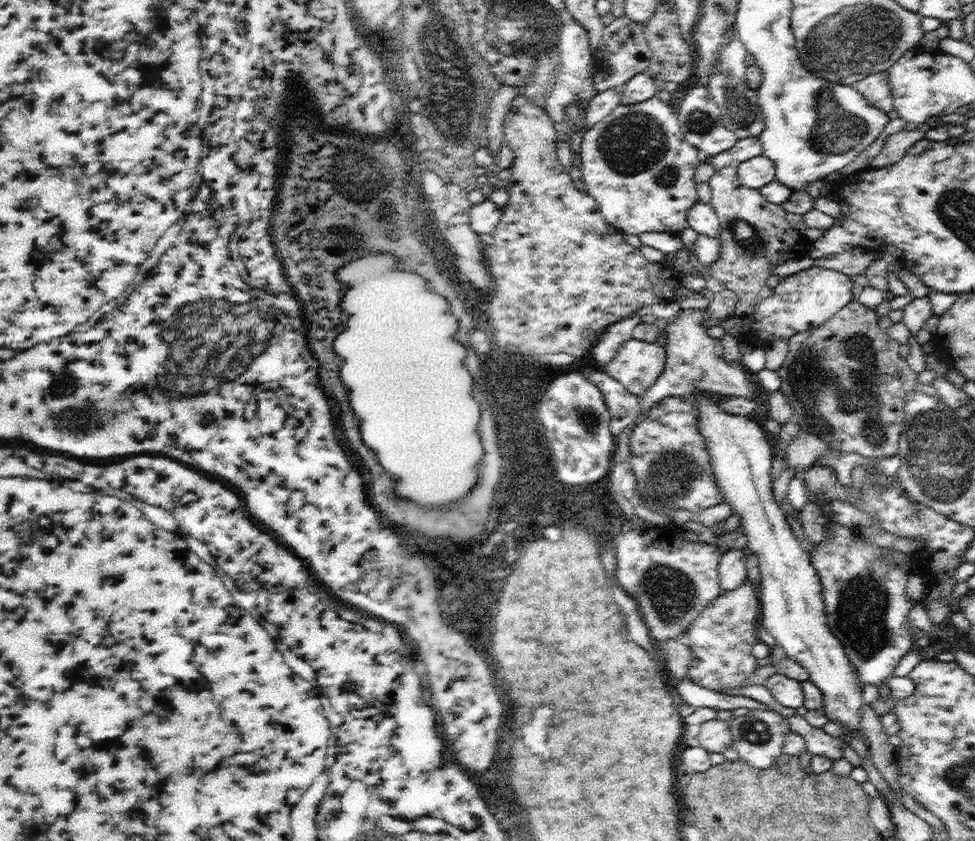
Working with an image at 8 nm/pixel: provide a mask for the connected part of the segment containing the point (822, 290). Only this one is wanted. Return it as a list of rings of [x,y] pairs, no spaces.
[[[813,266],[807,270],[795,272],[791,276],[785,276],[777,282],[769,298],[759,300],[753,312],[739,316],[745,326],[739,338],[745,344],[755,344],[765,350],[775,340],[789,340],[795,334],[815,330],[823,322],[827,322],[831,316],[835,316],[839,310],[849,306],[851,290],[853,290],[853,284],[849,280],[849,274],[843,274],[839,270],[825,270],[825,268]]]

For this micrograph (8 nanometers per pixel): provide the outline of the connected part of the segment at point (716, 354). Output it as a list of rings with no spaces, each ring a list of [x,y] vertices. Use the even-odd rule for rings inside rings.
[[[683,310],[679,318],[667,326],[667,346],[665,346],[665,368],[645,394],[639,396],[639,414],[645,416],[647,410],[663,398],[677,396],[689,398],[689,392],[699,386],[713,392],[715,396],[747,396],[757,398],[753,386],[753,374],[741,368],[741,364],[729,364],[723,360],[723,348],[719,340],[707,336],[707,322],[701,320],[699,310]]]

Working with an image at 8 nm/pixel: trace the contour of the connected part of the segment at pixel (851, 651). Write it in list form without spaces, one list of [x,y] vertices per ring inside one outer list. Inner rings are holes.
[[[827,522],[827,528],[833,534],[811,556],[811,566],[821,580],[827,628],[843,646],[859,682],[863,686],[881,686],[893,676],[899,660],[913,648],[907,610],[915,602],[905,598],[905,580],[911,572],[879,562],[883,548],[865,544],[861,536],[853,538],[857,532],[849,532],[833,522]]]

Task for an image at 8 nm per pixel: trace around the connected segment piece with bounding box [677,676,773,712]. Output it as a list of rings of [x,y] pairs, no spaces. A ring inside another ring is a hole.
[[[679,678],[677,682],[677,694],[683,698],[683,702],[687,706],[693,706],[695,710],[701,706],[709,706],[715,710],[735,710],[735,708],[751,708],[751,710],[763,710],[763,712],[773,712],[769,710],[765,704],[755,702],[751,698],[745,696],[727,696],[727,694],[717,694],[709,688],[703,688],[699,684],[695,684],[693,680]]]

